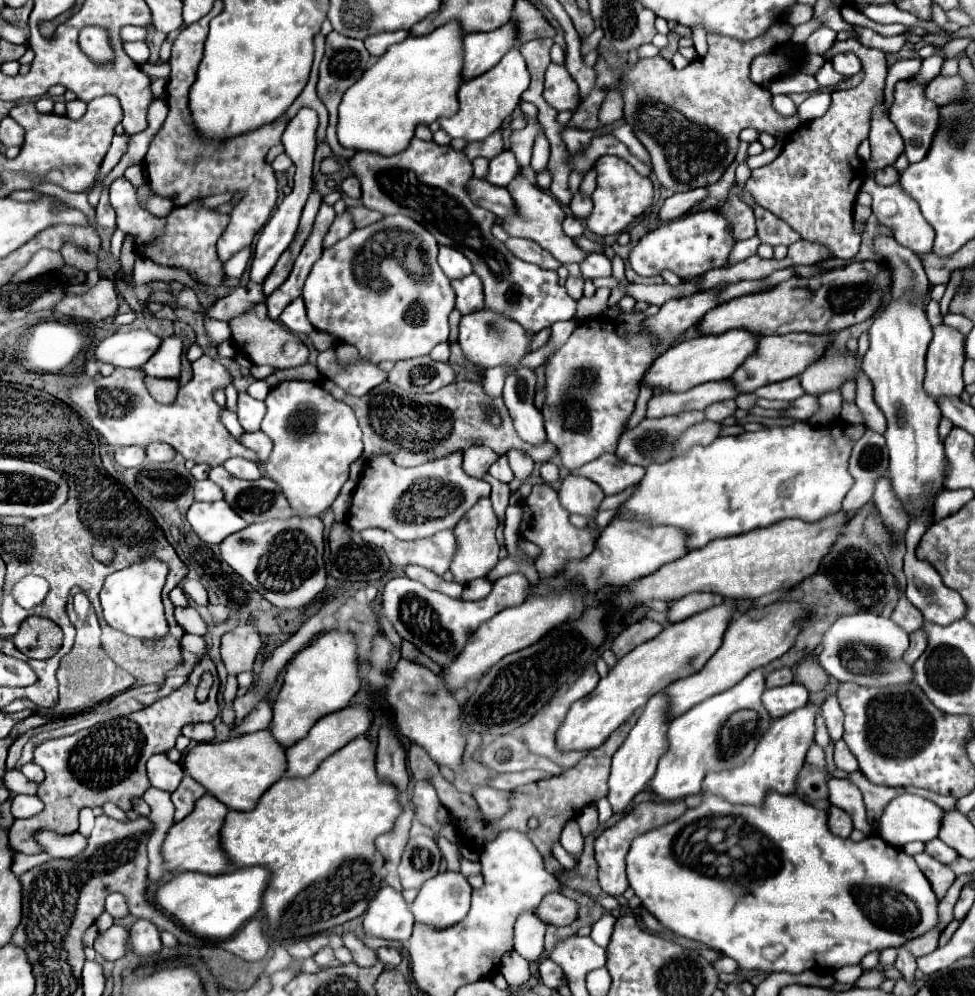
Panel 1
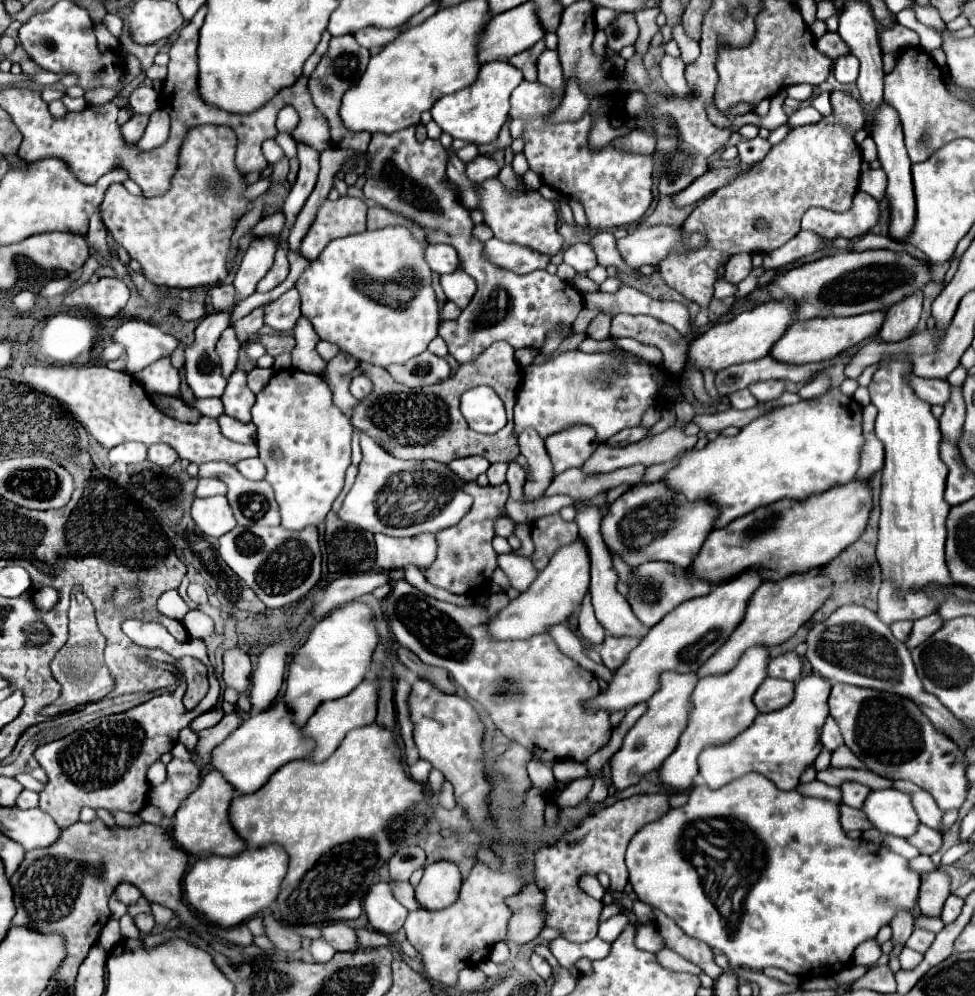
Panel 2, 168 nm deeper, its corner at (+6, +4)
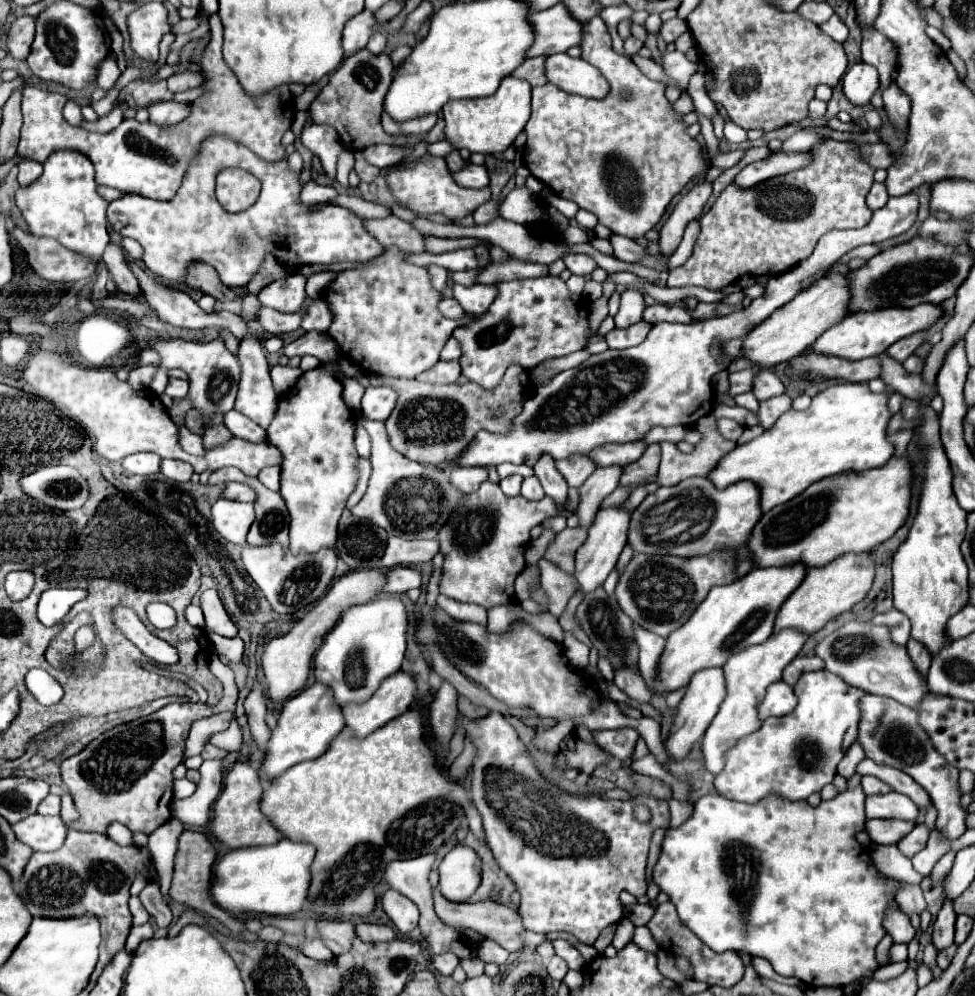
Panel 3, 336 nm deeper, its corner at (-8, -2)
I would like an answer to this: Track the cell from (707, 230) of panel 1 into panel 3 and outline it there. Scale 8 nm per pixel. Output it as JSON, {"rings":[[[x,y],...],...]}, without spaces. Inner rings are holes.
{"rings":[[[612,234],[610,236],[610,244],[612,244],[614,256],[618,260],[624,260],[624,262],[640,262],[646,256],[646,250],[636,240],[630,240],[626,236]]]}

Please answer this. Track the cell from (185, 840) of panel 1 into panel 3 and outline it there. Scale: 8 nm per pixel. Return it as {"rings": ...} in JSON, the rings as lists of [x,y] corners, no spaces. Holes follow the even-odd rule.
{"rings":[[[236,762],[224,778],[224,790],[214,804],[214,818],[208,824],[208,832],[214,840],[226,844],[228,848],[244,848],[244,846],[264,846],[276,844],[282,834],[266,820],[260,810],[262,800],[262,780],[258,778],[258,770],[248,762]]]}

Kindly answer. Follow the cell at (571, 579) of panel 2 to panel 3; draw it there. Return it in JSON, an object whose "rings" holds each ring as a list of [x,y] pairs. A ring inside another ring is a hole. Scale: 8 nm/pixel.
{"rings":[[[608,506],[602,508],[596,518],[594,524],[588,530],[588,538],[586,542],[576,550],[576,568],[574,568],[574,578],[580,584],[580,592],[588,594],[592,590],[596,590],[606,576],[612,572],[612,568],[616,566],[616,560],[622,552],[622,548],[628,542],[628,526],[630,526],[630,516],[632,512],[626,510],[624,506]]]}

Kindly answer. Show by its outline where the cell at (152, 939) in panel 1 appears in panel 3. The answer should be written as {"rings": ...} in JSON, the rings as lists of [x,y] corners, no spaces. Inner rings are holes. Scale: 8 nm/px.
{"rings":[[[150,882],[150,884],[140,892],[140,900],[142,900],[144,908],[148,910],[148,914],[154,916],[154,920],[156,920],[156,924],[158,924],[160,928],[168,928],[168,926],[170,926],[170,922],[172,922],[172,912],[170,912],[170,908],[168,908],[166,900],[162,898],[160,888],[158,888],[156,882]]]}

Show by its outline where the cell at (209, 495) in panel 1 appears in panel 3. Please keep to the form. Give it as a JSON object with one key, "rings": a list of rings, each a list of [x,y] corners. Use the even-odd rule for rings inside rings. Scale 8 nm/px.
{"rings":[[[230,482],[224,488],[222,496],[230,498],[230,500],[240,500],[240,502],[254,502],[254,498],[256,498],[254,490],[248,484],[242,484],[242,482]]]}

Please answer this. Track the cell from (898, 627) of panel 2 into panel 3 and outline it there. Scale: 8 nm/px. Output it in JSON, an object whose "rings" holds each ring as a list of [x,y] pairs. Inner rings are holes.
{"rings":[[[910,640],[910,642],[908,642],[908,656],[912,658],[916,670],[918,670],[922,676],[926,676],[926,674],[928,674],[928,668],[930,668],[930,662],[932,662],[930,652],[928,652],[920,642]]]}

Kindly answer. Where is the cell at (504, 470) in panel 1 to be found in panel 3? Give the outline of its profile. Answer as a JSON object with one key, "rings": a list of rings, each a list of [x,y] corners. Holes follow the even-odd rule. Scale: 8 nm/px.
{"rings":[[[508,476],[508,478],[500,480],[500,488],[506,496],[518,496],[520,484],[522,484],[522,476]]]}

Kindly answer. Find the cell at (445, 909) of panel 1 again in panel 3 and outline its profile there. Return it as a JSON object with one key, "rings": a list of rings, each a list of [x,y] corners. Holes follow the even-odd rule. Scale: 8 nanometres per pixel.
{"rings":[[[456,844],[440,862],[440,892],[452,902],[466,902],[480,884],[482,860],[466,846]]]}

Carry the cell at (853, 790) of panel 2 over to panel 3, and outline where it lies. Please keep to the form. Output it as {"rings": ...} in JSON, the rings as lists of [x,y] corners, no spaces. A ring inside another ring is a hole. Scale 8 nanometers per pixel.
{"rings":[[[864,776],[862,778],[862,788],[864,788],[864,792],[866,792],[866,796],[870,796],[870,794],[888,794],[892,788],[890,786],[886,786],[886,784],[882,784],[878,778],[874,778],[874,776]]]}

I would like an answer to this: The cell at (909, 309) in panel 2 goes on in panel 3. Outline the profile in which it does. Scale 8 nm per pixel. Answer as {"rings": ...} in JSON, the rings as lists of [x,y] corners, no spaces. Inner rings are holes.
{"rings":[[[918,332],[918,334],[912,334],[912,336],[908,336],[908,338],[898,340],[896,344],[892,344],[892,346],[886,350],[886,354],[892,356],[894,360],[898,360],[898,362],[904,362],[904,360],[906,360],[910,354],[914,354],[914,350],[924,342],[924,334],[926,334],[926,332]]]}

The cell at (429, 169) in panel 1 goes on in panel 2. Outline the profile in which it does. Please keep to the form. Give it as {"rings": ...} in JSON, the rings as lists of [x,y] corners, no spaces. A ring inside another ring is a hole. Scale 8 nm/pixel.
{"rings":[[[406,128],[390,136],[374,134],[366,160],[366,184],[362,188],[364,198],[380,204],[396,216],[406,216],[406,220],[424,228],[428,244],[454,246],[462,262],[462,270],[478,284],[472,302],[462,310],[460,318],[442,322],[438,330],[448,344],[448,352],[460,364],[474,360],[496,340],[506,340],[512,348],[540,348],[548,330],[576,320],[584,302],[582,294],[578,294],[572,284],[548,274],[546,270],[514,274],[490,264],[484,256],[484,244],[474,238],[470,212],[460,204],[458,194],[450,188],[450,180],[446,176],[448,152],[439,139],[426,138],[424,142],[418,142],[414,138],[414,128]]]}

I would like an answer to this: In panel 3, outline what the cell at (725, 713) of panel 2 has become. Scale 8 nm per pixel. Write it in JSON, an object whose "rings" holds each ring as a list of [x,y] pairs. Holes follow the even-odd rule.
{"rings":[[[784,628],[784,630],[776,632],[772,638],[768,638],[764,644],[748,646],[746,650],[728,658],[728,662],[724,666],[724,674],[726,674],[726,682],[728,682],[726,684],[728,694],[726,694],[726,700],[722,702],[718,714],[714,716],[712,724],[708,726],[708,730],[702,738],[702,752],[706,754],[704,766],[712,774],[722,772],[726,750],[734,748],[740,738],[756,732],[762,726],[762,722],[758,718],[758,704],[766,696],[766,688],[772,682],[782,680],[782,670],[798,656],[798,652],[802,650],[806,640],[808,640],[808,634],[804,634],[796,628]]]}

